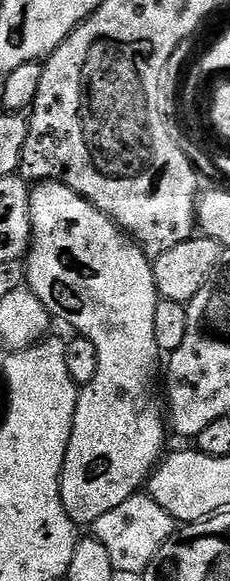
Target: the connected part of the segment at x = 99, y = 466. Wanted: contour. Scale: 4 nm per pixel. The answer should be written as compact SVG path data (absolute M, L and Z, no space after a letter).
M38 183L31 188L32 200L30 201L30 217L32 218L32 246L26 256L26 287L36 294L38 301L46 305L48 314L69 323L77 336L88 339L94 349L98 349L98 373L94 373L94 381L83 384L76 400L76 412L74 413L74 425L70 433L70 441L64 458L64 468L60 474L60 496L62 505L73 523L77 525L90 525L102 517L102 513L110 513L110 509L118 509L122 501L126 501L131 495L137 494L147 484L156 464L165 454L164 442L170 436L166 426L166 411L156 400L156 362L161 362L162 352L158 349L158 341L154 341L154 313L158 309L161 298L156 292L156 282L152 272L153 260L145 255L143 247L132 238L131 235L120 230L119 225L106 213L102 213L90 201L86 201L74 189L70 189L64 183Z

